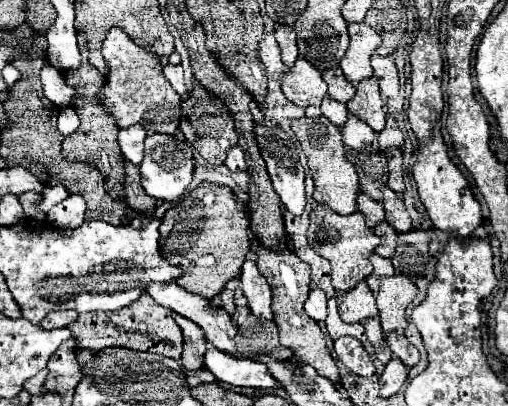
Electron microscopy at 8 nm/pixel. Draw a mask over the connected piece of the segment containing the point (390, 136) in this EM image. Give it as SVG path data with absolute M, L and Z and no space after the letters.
M391 116L387 118L387 126L385 126L385 130L379 134L377 140L379 140L379 146L381 146L383 150L387 150L389 146L403 146L403 134L401 134L397 122L395 122Z

